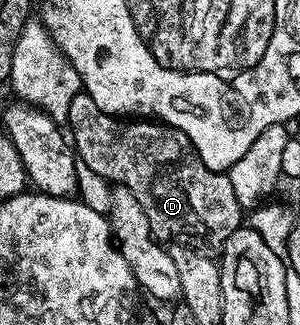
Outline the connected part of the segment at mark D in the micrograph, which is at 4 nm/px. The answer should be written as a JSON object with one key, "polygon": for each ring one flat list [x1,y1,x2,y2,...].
{"polygon":[[83,92,72,96,72,108,68,108,68,134,77,157,96,177,107,178,110,184,126,186,132,196,140,200,140,208,144,208,155,238,167,240,177,234,187,234,198,244,218,242,218,238,227,241,228,236,243,225,244,211,236,200,236,192,232,192,229,173,208,169,194,153,190,137,175,126,157,120,127,120,109,114,96,108,96,100]]}

